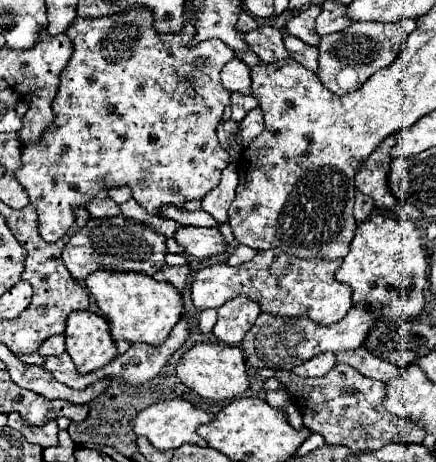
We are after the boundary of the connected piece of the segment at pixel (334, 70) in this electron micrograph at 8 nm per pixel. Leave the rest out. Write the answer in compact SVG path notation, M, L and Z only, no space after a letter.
M402 18L400 22L352 22L342 32L328 34L322 38L318 50L318 70L316 76L324 84L326 90L334 94L348 94L358 90L374 72L386 68L396 60L406 44L408 34L416 28L416 20Z

